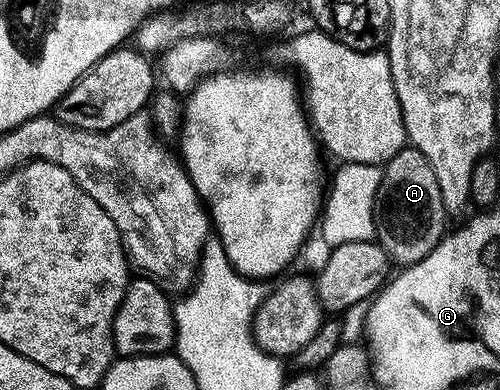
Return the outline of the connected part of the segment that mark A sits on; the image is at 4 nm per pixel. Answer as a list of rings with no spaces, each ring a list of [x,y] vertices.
[[[406,145],[398,153],[394,153],[394,157],[390,157],[390,161],[383,164],[383,169],[382,185],[378,185],[376,194],[375,242],[380,243],[382,249],[386,249],[393,264],[405,268],[422,261],[422,257],[429,255],[446,234],[446,208],[442,201],[442,189],[438,189],[438,177],[434,177],[434,168],[431,167],[430,161],[426,161],[424,154],[414,146]]]

